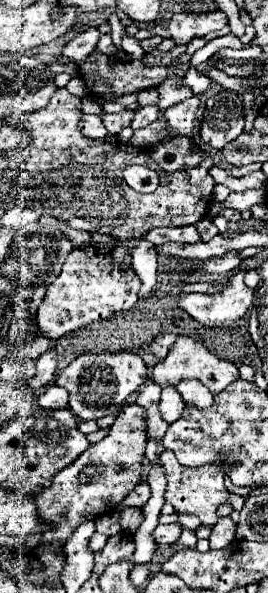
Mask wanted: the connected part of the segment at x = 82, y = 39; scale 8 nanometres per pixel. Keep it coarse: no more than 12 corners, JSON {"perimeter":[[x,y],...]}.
{"perimeter":[[89,28],[63,48],[71,62],[83,62],[97,50],[99,30]]}

